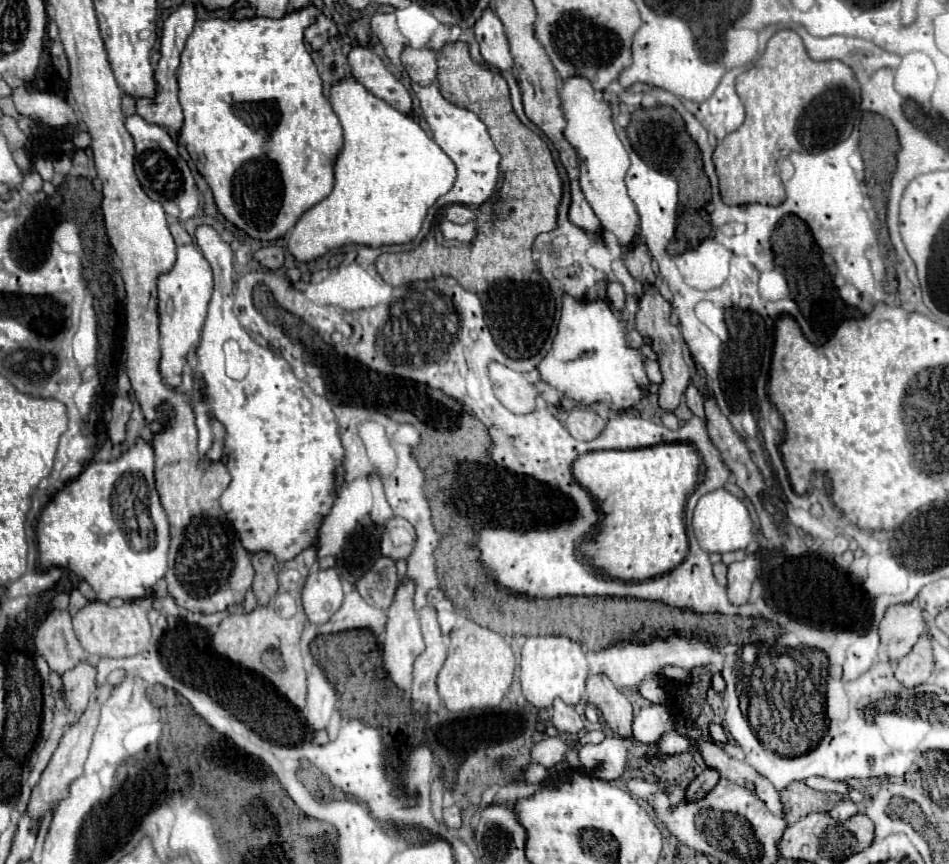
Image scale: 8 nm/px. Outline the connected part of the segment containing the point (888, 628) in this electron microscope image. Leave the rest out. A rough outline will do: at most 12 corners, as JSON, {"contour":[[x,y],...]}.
{"contour":[[917,603],[891,605],[879,625],[889,657],[901,659],[925,633]]}

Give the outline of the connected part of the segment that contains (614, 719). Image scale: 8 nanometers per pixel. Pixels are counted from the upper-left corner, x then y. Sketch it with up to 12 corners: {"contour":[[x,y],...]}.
{"contour":[[605,677],[587,681],[587,697],[611,731],[631,737],[633,707]]}

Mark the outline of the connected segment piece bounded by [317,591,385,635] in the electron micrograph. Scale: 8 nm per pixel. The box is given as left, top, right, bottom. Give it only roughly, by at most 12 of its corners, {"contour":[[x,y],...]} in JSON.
{"contour":[[357,591],[317,633],[365,627],[379,635],[385,613],[367,605]]}

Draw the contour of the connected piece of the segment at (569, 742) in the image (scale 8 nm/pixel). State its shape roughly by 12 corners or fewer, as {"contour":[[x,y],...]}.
{"contour":[[547,737],[531,751],[539,765],[553,767],[579,747],[573,739]]}

